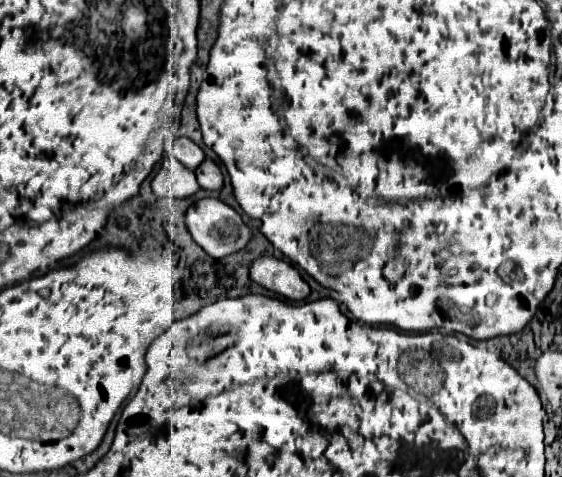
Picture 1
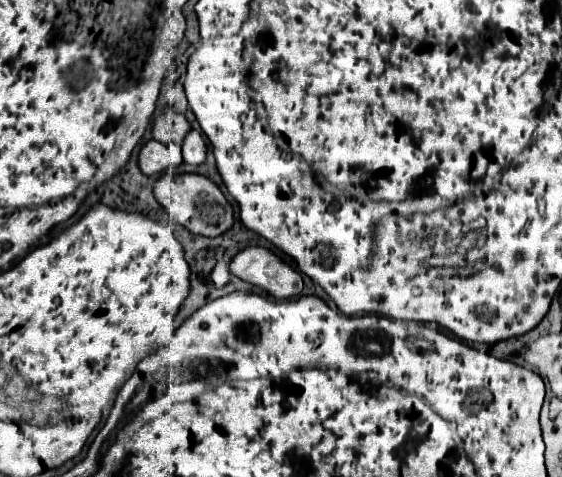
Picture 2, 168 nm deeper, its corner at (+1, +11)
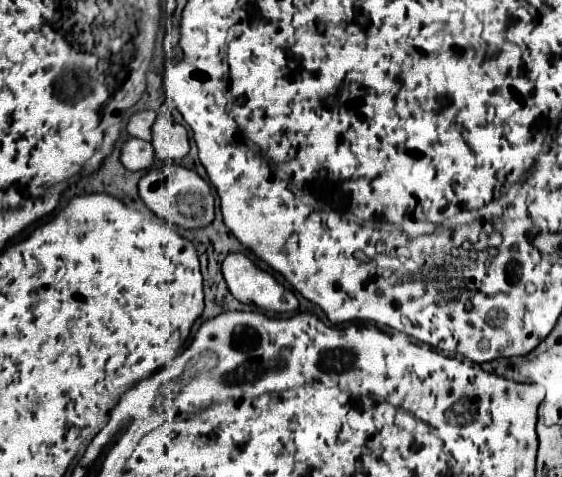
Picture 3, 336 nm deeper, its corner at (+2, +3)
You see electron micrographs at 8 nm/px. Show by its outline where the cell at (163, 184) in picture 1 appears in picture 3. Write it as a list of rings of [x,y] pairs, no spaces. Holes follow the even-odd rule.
[[[129,139],[123,145],[123,151],[121,151],[121,163],[129,171],[145,171],[145,169],[151,169],[153,163],[155,163],[153,145],[149,141]]]

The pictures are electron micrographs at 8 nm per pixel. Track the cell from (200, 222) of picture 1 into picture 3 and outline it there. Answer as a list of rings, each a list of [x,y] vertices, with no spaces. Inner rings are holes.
[[[165,163],[149,169],[139,181],[139,195],[155,215],[183,229],[203,229],[215,219],[215,199],[209,183],[195,171],[175,163]]]

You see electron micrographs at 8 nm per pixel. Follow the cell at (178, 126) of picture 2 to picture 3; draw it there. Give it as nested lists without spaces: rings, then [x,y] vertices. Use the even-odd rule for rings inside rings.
[[[139,111],[135,113],[129,123],[127,123],[127,131],[137,137],[137,139],[143,139],[143,141],[151,141],[151,135],[153,135],[153,121],[157,119],[157,113],[155,111]]]

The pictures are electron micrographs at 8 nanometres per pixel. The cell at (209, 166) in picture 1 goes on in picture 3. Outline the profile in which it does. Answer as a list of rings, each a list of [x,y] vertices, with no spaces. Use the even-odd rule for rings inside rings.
[[[159,115],[153,125],[153,139],[151,139],[157,159],[159,161],[180,160],[187,157],[190,141],[184,126],[174,122],[171,135],[171,119],[167,115]]]

